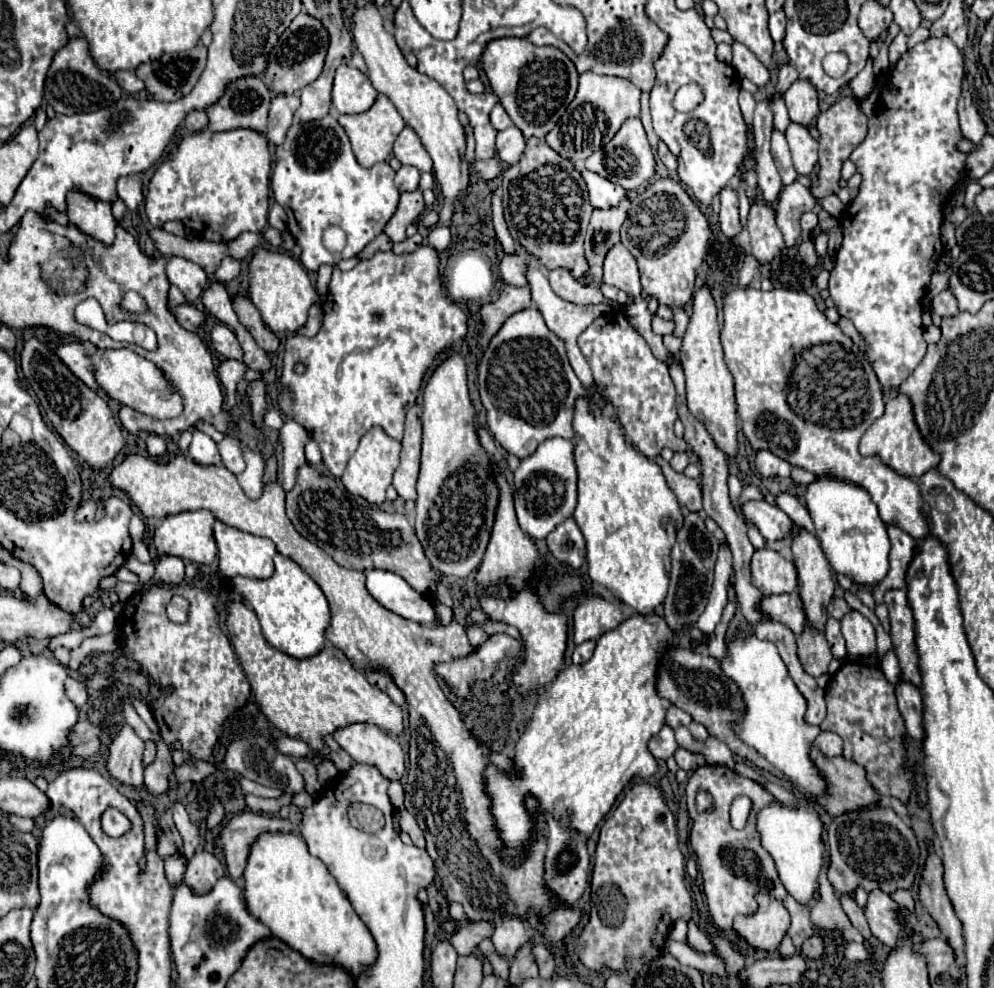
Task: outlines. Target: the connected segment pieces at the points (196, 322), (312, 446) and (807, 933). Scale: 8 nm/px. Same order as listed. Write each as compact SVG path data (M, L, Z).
M182 304L172 308L172 312L176 314L178 322L182 328L186 328L188 332L196 332L200 326L206 324L206 314L200 312L198 308L194 308L192 304Z
M312 440L306 446L306 460L308 460L308 464L322 464L322 452L320 452L318 444Z
M790 894L784 898L784 906L788 908L790 916L792 916L792 924L788 928L788 936L792 938L794 946L800 948L802 942L806 938L812 936L814 928L812 928L812 920L810 920L810 906L808 904L800 904L798 900L794 900Z

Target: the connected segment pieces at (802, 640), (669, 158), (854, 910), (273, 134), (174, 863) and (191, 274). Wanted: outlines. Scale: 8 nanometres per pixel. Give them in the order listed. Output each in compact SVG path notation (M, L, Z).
M804 630L796 642L798 642L798 656L804 670L814 678L826 674L828 664L832 662L834 656L830 652L830 646L824 634L814 632L814 630Z
M660 144L660 148L658 148L658 158L668 166L670 176L676 176L676 156L668 150L666 144Z
M844 894L844 896L840 896L840 904L842 904L846 916L850 918L850 922L854 924L854 928L860 930L860 934L862 934L866 940L870 940L870 938L872 938L872 932L870 932L870 928L868 928L864 910L856 904L856 900L854 900L850 894Z
M280 94L280 96L272 98L270 116L268 116L268 134L266 134L266 138L272 144L284 142L284 134L286 134L288 126L292 124L292 116L294 116L298 106L300 106L300 98L298 96Z
M168 858L164 862L166 866L166 878L170 880L170 884L178 886L182 882L182 874L184 874L184 864L186 864L186 858Z
M172 256L168 260L166 276L168 276L170 284L174 284L182 290L182 294L186 296L188 302L194 302L208 284L208 278L206 278L206 272L202 266L190 262L186 258L178 258L178 256Z

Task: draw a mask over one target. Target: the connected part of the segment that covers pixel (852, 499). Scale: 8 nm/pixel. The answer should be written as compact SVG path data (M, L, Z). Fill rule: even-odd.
M818 476L814 482L808 484L804 498L810 518L816 526L816 536L820 538L826 560L830 562L834 572L846 574L856 584L878 584L888 572L890 542L886 534L886 524L882 522L870 494L862 486L848 480Z

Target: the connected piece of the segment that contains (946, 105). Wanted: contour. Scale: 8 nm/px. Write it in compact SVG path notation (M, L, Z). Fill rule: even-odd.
M928 38L924 42L918 42L914 48L910 48L908 52L904 52L900 56L900 60L890 68L888 74L884 74L884 78L878 78L874 82L874 94L868 94L866 98L860 98L860 108L864 110L864 114L868 116L868 134L864 138L864 142L860 146L854 148L854 152L850 154L850 160L856 164L856 170L858 174L862 176L862 184L860 184L860 190L858 190L858 196L850 202L850 206L844 210L844 214L840 216L840 226L842 226L842 246L838 248L836 252L836 266L834 270L830 272L830 280L828 280L828 292L830 292L830 298L834 300L834 306L836 310L850 318L856 326L856 330L860 332L860 336L864 338L866 342L866 356L882 384L882 390L884 394L888 396L892 388L900 388L900 384L914 372L914 368L922 362L924 354L926 354L926 340L922 338L922 296L930 284L930 276L934 272L934 266L936 262L940 260L940 256L944 254L944 246L940 242L940 226L944 222L944 204L950 200L952 196L952 190L954 186L964 178L964 166L966 166L966 158L968 154L966 152L960 152L958 150L958 142L962 140L962 132L960 132L960 124L958 124L958 114L956 114L956 104L958 104L958 98L960 98L960 84L962 84L962 78L964 78L964 62L962 62L962 54L960 50L952 44L950 38ZM882 84L888 84L888 104L880 104L880 94L884 90Z

